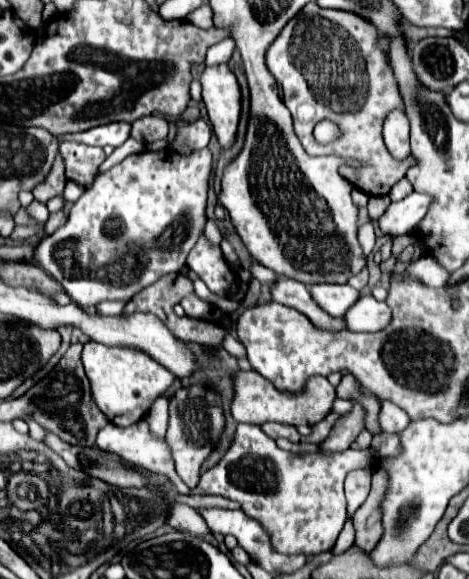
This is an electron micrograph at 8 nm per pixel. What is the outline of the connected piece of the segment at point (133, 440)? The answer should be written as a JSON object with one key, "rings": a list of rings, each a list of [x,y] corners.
{"rings":[[[140,420],[138,424],[134,424],[134,426],[130,426],[130,428],[118,428],[116,424],[110,424],[110,422],[108,422],[108,424],[98,432],[96,444],[98,444],[98,448],[108,450],[108,452],[114,452],[114,454],[122,456],[124,460],[128,460],[128,462],[132,462],[132,464],[138,464],[138,466],[142,466],[142,468],[146,468],[146,470],[150,470],[150,472],[156,472],[156,474],[166,476],[166,478],[174,484],[176,492],[186,494],[186,484],[180,480],[180,476],[178,476],[176,470],[174,470],[174,462],[172,462],[172,456],[170,456],[170,450],[168,450],[166,440],[152,436],[150,430],[148,430],[146,420]]]}

